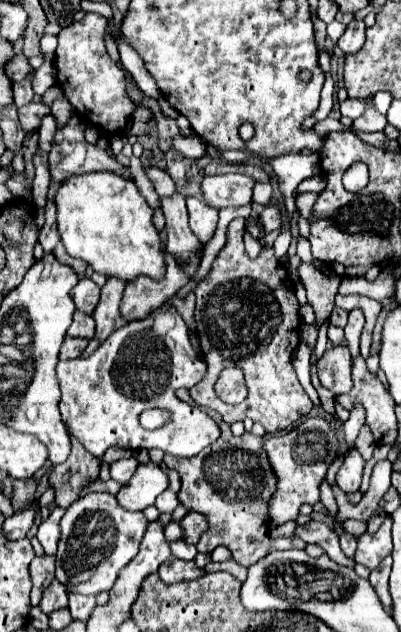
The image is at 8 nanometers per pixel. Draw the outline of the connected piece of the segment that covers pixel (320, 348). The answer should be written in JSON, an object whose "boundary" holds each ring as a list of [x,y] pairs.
{"boundary":[[[329,319],[324,322],[322,325],[322,330],[320,330],[320,334],[318,334],[318,339],[316,342],[316,348],[314,348],[314,354],[316,354],[316,358],[320,358],[324,352],[326,352],[326,344],[328,342],[327,331],[329,327]]]}

